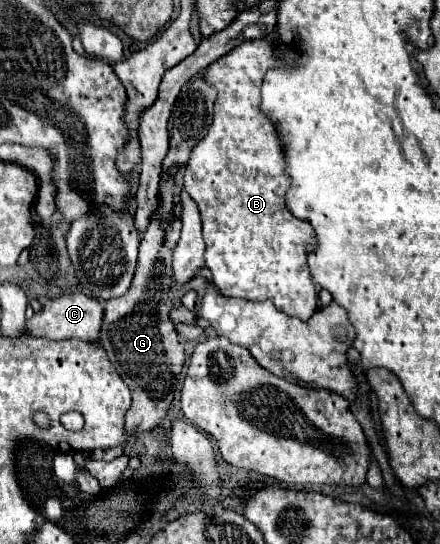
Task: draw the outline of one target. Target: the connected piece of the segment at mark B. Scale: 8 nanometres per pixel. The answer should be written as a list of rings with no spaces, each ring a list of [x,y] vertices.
[[[261,38],[241,42],[205,70],[207,82],[211,82],[211,86],[217,90],[215,116],[207,136],[191,150],[189,162],[185,166],[185,190],[201,212],[203,238],[207,244],[205,266],[211,270],[217,290],[223,296],[245,300],[273,300],[281,312],[307,320],[317,310],[317,292],[307,266],[307,246],[315,242],[315,234],[307,222],[297,220],[285,208],[283,194],[287,192],[289,178],[283,172],[285,158],[279,134],[259,112],[263,76],[279,62],[281,60],[275,56],[273,46]]]

